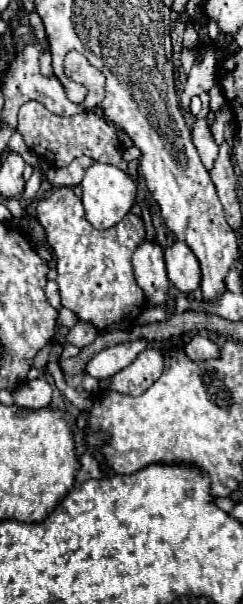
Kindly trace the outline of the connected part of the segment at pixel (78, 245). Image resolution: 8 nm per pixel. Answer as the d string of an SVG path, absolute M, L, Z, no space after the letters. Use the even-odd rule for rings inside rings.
M52 188L50 196L38 202L36 216L56 256L56 284L60 288L62 306L72 310L78 320L94 324L100 332L130 328L144 306L144 294L132 270L132 254L146 236L142 218L128 212L116 226L96 230L84 218L82 200L72 188Z

